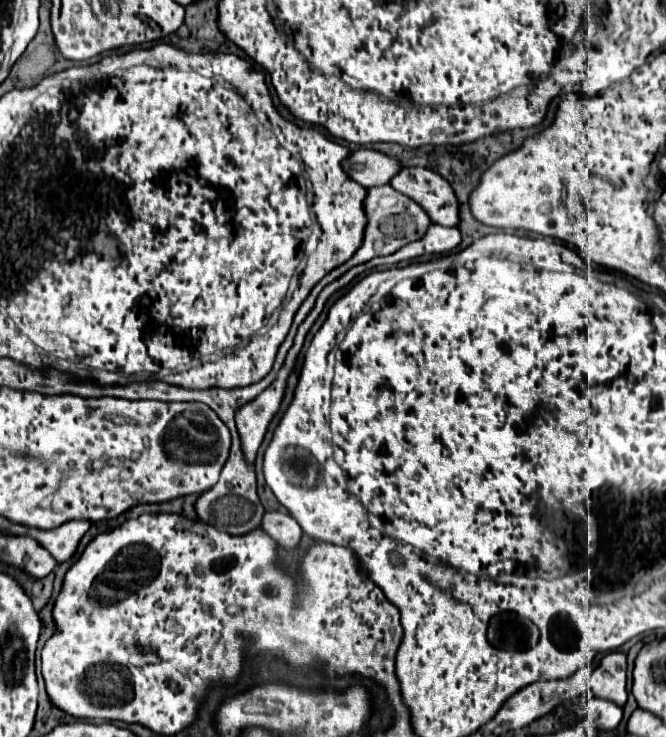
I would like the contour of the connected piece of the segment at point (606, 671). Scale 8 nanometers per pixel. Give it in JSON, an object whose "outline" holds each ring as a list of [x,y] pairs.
{"outline":[[[609,652],[591,672],[589,684],[597,698],[611,700],[619,706],[627,702],[627,656],[623,652]]]}

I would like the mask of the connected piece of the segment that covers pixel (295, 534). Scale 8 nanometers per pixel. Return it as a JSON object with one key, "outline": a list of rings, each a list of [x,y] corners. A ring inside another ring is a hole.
{"outline":[[[265,512],[261,528],[286,551],[297,547],[303,535],[301,526],[283,512]]]}

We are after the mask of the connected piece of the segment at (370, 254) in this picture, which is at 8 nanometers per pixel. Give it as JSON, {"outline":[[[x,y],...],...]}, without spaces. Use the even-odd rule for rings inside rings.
{"outline":[[[389,184],[375,186],[375,188],[367,190],[367,196],[365,196],[365,216],[367,216],[367,226],[365,226],[363,244],[359,246],[357,254],[351,256],[351,268],[355,264],[369,262],[375,256],[393,254],[401,246],[409,244],[413,240],[419,240],[425,234],[427,226],[431,224],[429,216],[419,208],[419,204],[415,204],[411,198],[403,196],[401,192],[397,192]]]}

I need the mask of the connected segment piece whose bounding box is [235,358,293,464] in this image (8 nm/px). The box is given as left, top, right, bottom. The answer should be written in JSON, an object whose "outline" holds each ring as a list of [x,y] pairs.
{"outline":[[[293,358],[283,364],[271,388],[265,388],[255,400],[251,400],[251,404],[243,404],[243,408],[239,408],[239,412],[235,414],[235,424],[243,444],[243,454],[247,456],[247,460],[251,460],[251,464],[255,462],[257,448],[263,442],[271,418],[279,410],[281,398],[285,394],[287,376],[291,374],[291,370],[293,370]]]}

